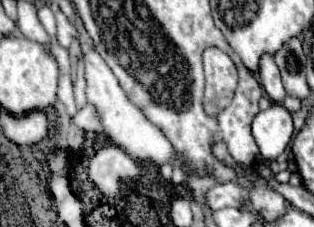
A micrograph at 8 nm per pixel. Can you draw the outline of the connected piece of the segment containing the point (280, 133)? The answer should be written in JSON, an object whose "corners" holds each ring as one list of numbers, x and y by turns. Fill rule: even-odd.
{"corners":[[271,103,269,109,259,111,251,123,255,143,265,161,277,159,289,145,293,135,291,113,279,105]]}

